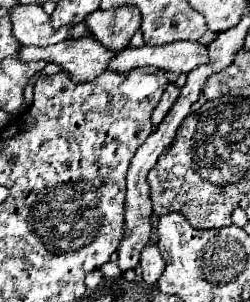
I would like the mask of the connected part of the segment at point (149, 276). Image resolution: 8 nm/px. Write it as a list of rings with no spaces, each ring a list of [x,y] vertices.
[[[149,243],[143,253],[141,253],[141,273],[143,273],[143,281],[153,285],[159,281],[161,273],[165,271],[165,261],[159,253],[159,247],[155,243]]]

